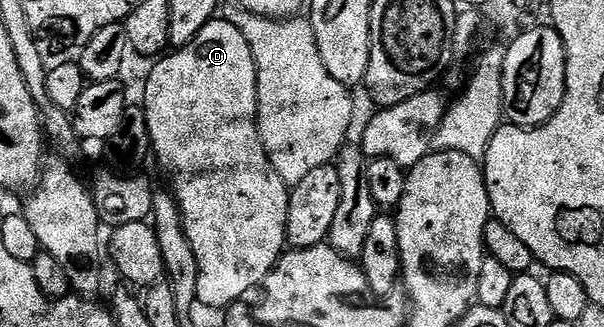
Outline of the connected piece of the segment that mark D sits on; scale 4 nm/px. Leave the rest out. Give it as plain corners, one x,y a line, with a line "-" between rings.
215,18
187,46
170,51
156,61
157,64
149,72
145,80
145,101
143,107
147,126
153,143
152,155
157,156
163,171
169,175
171,191
176,196
181,207
181,217
187,238
191,242
191,250
195,250
195,262
199,262
199,286
197,287
197,304
206,304
209,308
228,309
230,305
238,303
252,288
260,289
269,276
269,272
277,261
281,259
287,248
285,231
287,230
287,206
291,188
284,184
283,179
276,173
275,166
271,166
268,154
260,138
257,124
257,66
252,56
251,46
247,42
244,32
231,26
231,22
224,18

